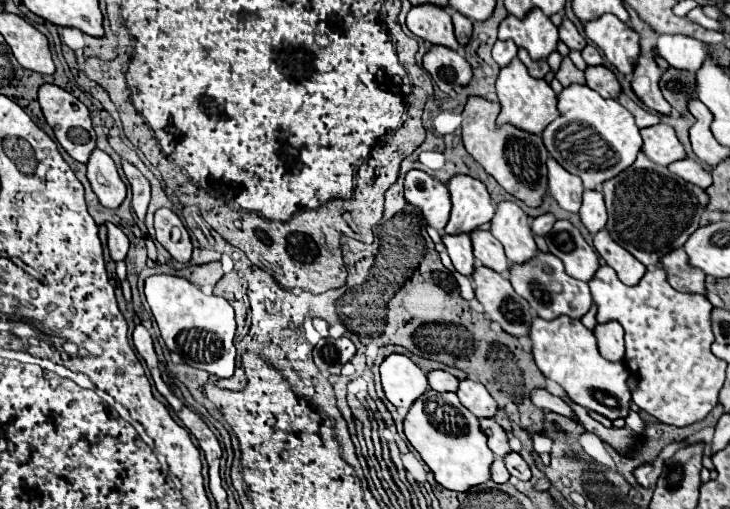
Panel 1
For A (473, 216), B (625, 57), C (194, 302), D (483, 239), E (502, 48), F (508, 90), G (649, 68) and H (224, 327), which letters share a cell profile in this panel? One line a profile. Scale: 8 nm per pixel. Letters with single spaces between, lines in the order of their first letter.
A
B
C H
D
E
F
G

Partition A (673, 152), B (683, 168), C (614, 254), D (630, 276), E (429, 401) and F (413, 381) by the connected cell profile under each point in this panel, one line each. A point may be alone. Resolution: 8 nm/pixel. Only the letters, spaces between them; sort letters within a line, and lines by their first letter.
A
B
C D
E
F

